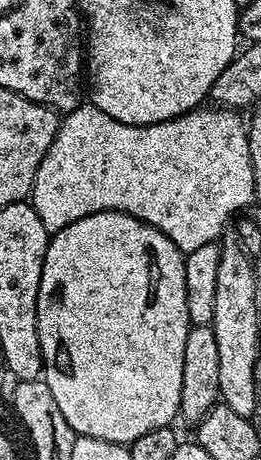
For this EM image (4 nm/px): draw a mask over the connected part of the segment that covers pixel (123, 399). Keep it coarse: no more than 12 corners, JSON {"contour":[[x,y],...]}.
{"contour":[[119,210],[53,231],[44,380],[75,435],[179,417],[183,251]]}

